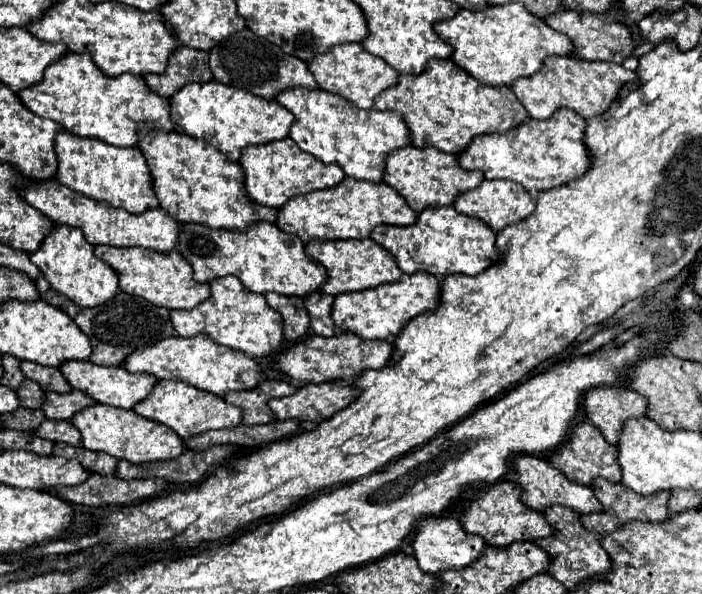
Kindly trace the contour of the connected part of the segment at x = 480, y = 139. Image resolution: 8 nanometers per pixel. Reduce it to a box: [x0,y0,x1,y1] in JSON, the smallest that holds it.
[458,108,592,194]

